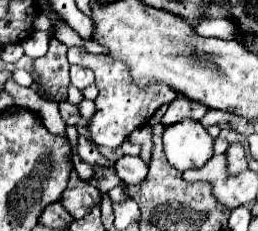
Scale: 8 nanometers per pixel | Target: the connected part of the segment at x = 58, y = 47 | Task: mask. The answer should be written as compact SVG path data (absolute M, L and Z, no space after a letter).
M51 40L49 50L43 58L35 60L35 74L39 78L41 90L55 102L67 98L69 84L69 62L67 62L67 46L59 40Z

